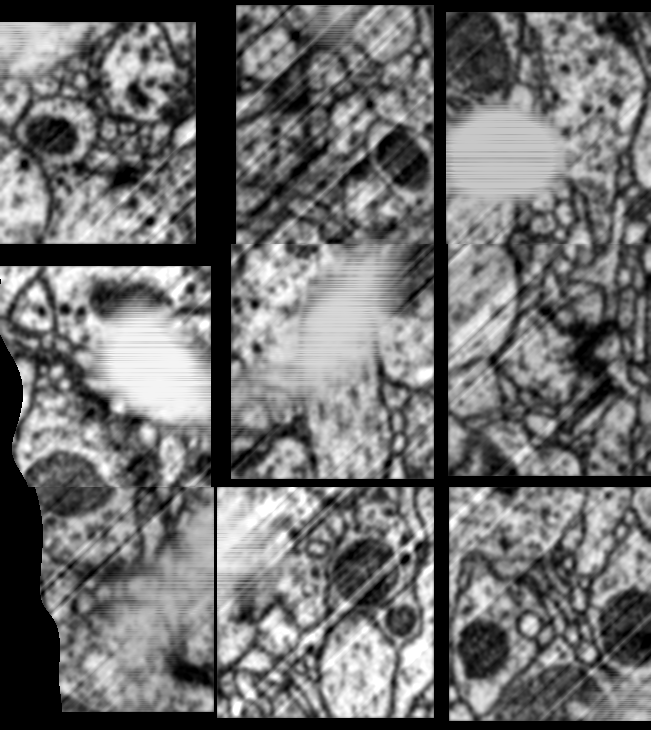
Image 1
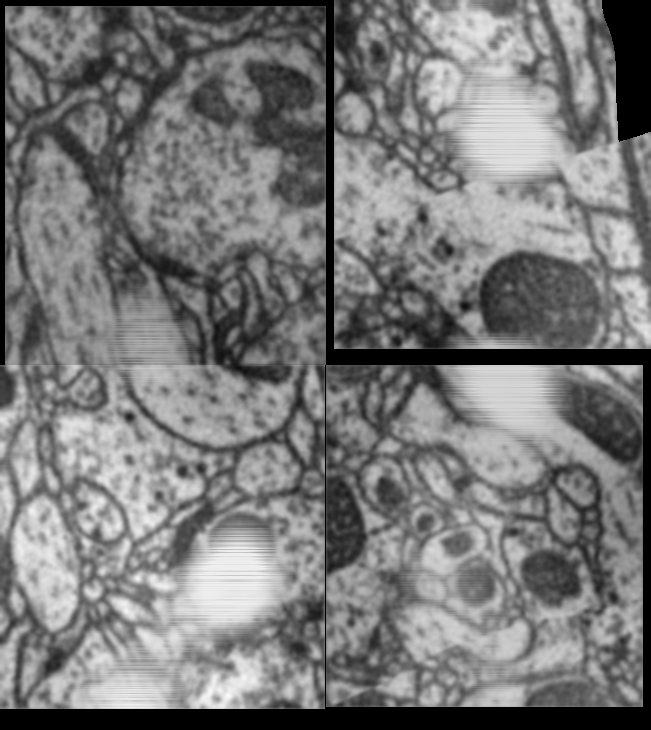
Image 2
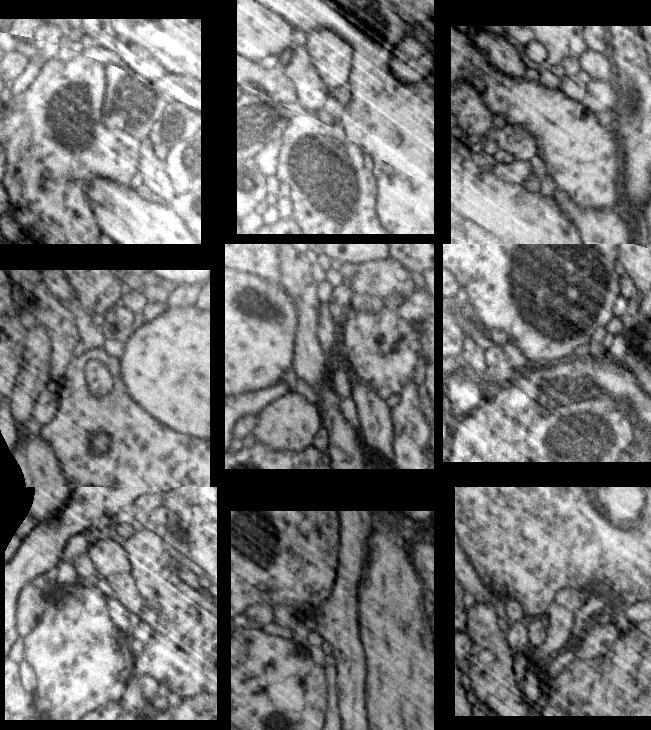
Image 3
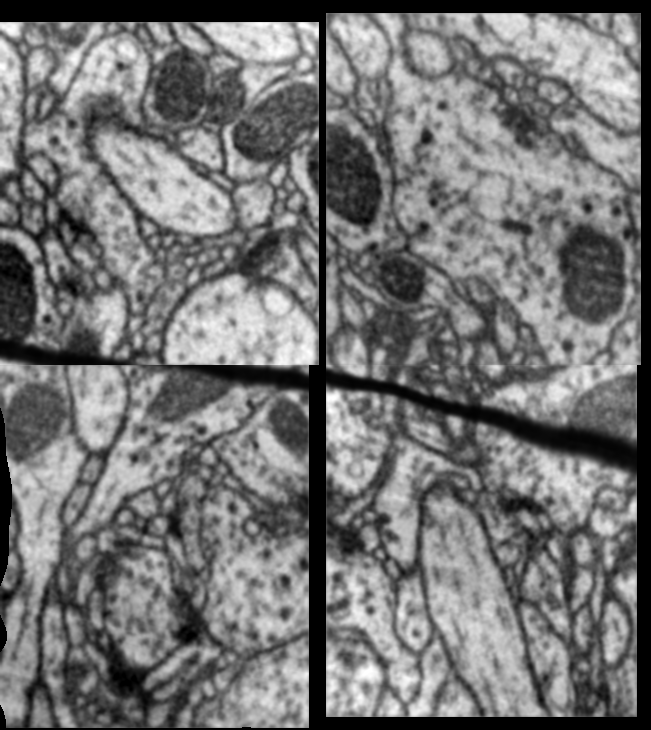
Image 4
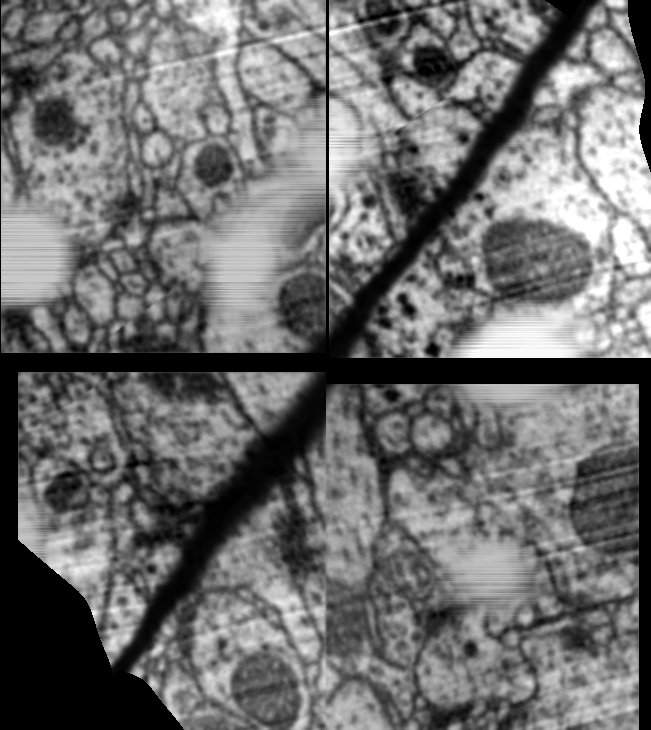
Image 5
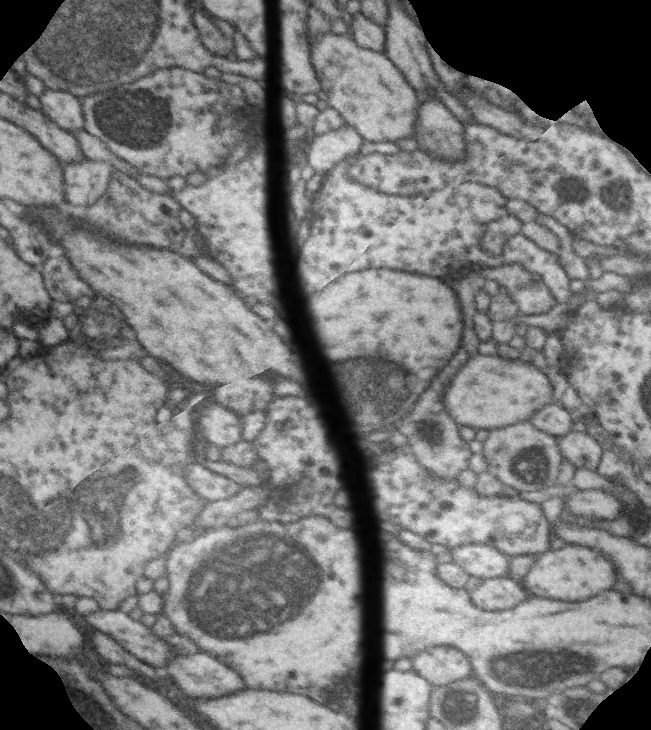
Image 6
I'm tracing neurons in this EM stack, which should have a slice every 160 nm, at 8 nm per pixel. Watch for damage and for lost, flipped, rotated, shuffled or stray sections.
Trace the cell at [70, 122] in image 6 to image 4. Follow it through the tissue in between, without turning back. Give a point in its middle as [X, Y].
[412, 624]

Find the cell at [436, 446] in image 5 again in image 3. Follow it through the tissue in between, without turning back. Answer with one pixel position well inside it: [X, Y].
[464, 394]

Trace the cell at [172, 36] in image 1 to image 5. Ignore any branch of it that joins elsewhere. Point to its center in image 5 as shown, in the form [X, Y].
[464, 44]

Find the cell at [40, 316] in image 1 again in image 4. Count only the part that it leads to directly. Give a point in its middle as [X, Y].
[627, 154]

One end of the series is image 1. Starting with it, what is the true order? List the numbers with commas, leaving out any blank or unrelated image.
1, 5, 6, 2, 3, 4

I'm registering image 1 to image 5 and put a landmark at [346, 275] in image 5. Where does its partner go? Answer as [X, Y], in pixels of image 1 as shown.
[388, 238]

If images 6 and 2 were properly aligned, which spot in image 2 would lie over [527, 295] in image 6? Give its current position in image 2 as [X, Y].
[412, 691]

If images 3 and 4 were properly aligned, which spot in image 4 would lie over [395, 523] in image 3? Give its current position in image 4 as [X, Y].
[436, 418]

